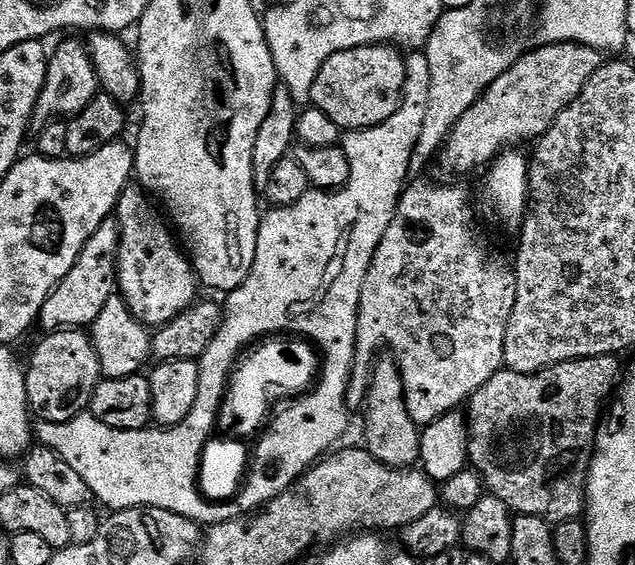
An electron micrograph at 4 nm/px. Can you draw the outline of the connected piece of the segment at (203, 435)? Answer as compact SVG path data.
M410 52L405 57L405 93L395 115L370 129L355 129L344 134L343 148L350 163L350 177L345 185L332 191L309 191L294 205L270 208L270 213L262 216L251 275L247 275L241 286L228 294L226 301L229 302L224 302L225 321L221 324L219 335L200 359L199 395L195 395L195 407L191 407L191 415L187 415L183 423L157 431L161 433L143 429L119 431L107 427L107 423L99 423L99 419L84 412L67 423L41 421L36 426L36 440L55 451L63 463L68 463L83 478L83 483L87 483L94 498L106 505L106 510L162 509L195 521L202 527L213 526L213 509L205 509L205 505L197 501L197 493L193 493L193 465L198 464L197 449L201 449L201 441L211 441L209 429L217 427L213 413L217 413L217 399L223 397L229 386L228 371L234 353L237 353L238 345L249 341L253 334L259 339L271 339L271 345L299 343L301 347L309 346L309 349L311 345L324 345L329 355L328 374L310 408L300 409L291 417L283 418L279 429L264 437L269 457L273 457L271 473L277 473L277 490L284 493L302 473L334 448L332 445L344 435L351 417L351 410L345 405L345 392L357 350L357 316L363 279L367 279L371 259L383 235L387 235L387 227L397 210L397 200L410 180L408 164L415 145L419 143L423 119L427 119L427 95L430 91L431 67L427 67L424 52Z

